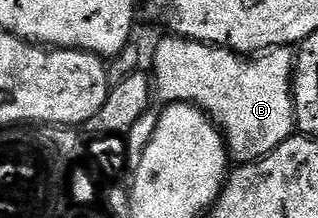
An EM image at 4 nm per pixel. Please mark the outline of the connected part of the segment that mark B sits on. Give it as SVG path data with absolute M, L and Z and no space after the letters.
M166 35L151 53L151 79L162 105L196 104L225 137L225 147L237 162L258 160L295 134L297 115L293 105L292 47L271 48L246 58L231 48Z

